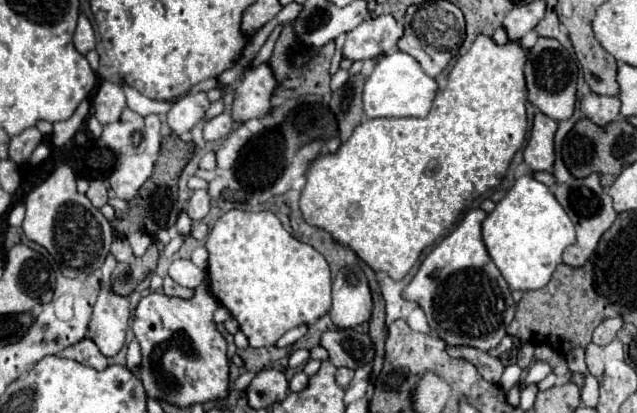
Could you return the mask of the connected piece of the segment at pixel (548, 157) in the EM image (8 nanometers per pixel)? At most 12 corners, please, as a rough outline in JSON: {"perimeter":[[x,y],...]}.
{"perimeter":[[535,115],[523,151],[533,171],[553,171],[557,121]]}

